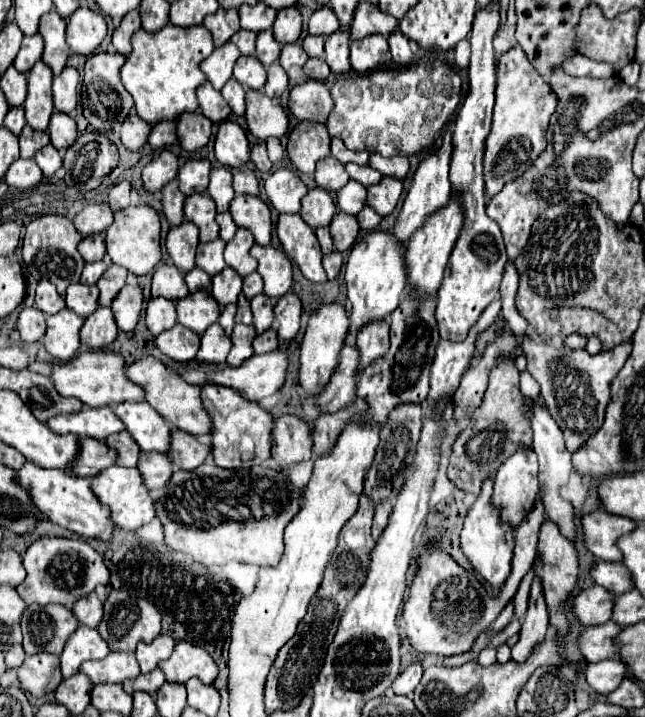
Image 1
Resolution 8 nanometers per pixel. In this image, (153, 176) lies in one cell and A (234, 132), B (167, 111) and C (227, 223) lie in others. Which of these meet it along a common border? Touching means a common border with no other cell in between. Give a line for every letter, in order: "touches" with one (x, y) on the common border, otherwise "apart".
A: apart
B: apart
C: apart

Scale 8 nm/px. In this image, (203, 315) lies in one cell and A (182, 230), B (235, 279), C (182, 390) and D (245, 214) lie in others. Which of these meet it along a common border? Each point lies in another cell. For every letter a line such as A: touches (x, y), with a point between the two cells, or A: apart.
A: apart
B: touches (215, 299)
C: apart
D: apart

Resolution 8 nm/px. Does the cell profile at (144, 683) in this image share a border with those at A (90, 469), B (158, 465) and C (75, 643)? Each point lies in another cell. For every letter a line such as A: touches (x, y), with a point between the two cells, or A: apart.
A: apart
B: apart
C: apart

